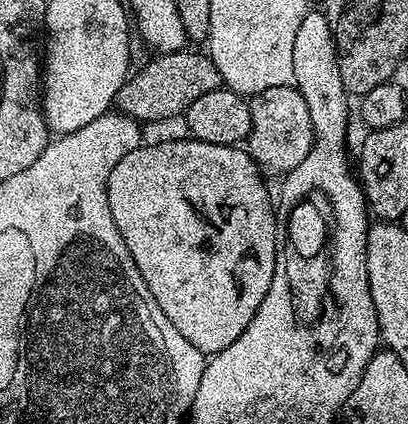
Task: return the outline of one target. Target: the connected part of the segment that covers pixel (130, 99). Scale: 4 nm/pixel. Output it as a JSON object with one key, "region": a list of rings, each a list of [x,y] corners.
{"region":[[[202,50],[201,52],[190,51],[163,52],[150,58],[154,60],[148,61],[139,72],[137,69],[122,85],[116,101],[117,111],[131,115],[139,122],[145,122],[145,120],[170,120],[173,116],[181,117],[188,110],[188,106],[192,106],[192,102],[196,102],[196,98],[208,94],[208,90],[223,87],[222,76],[218,73],[217,66],[213,64],[209,55]]]}

